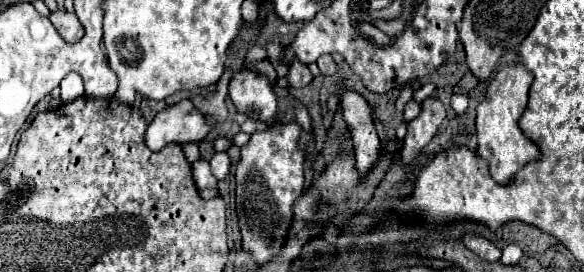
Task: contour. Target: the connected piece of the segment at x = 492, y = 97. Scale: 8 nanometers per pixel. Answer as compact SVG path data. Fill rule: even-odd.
M507 65L499 69L499 73L491 79L487 95L477 107L477 155L489 163L489 175L501 185L507 185L529 161L541 157L539 147L527 139L519 127L519 119L527 109L527 93L531 81L533 77L523 65Z

